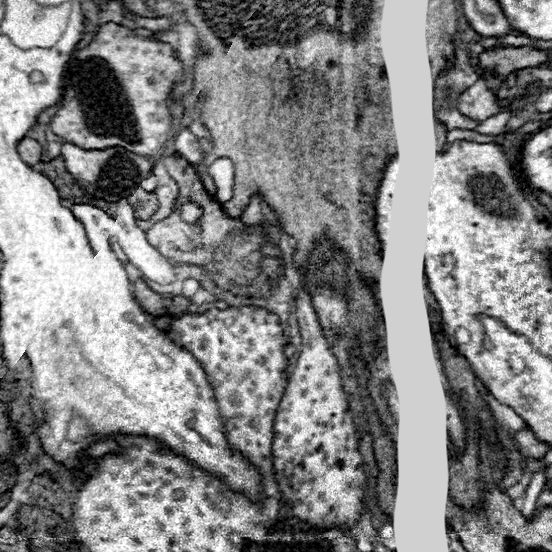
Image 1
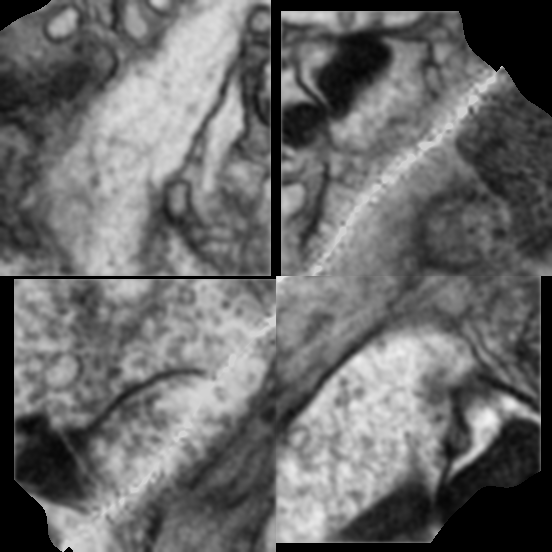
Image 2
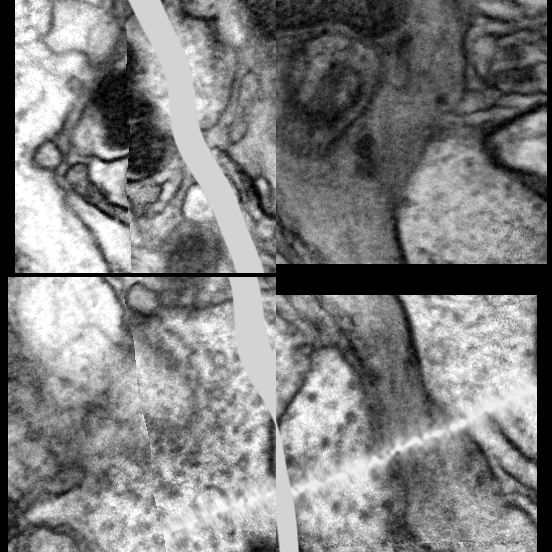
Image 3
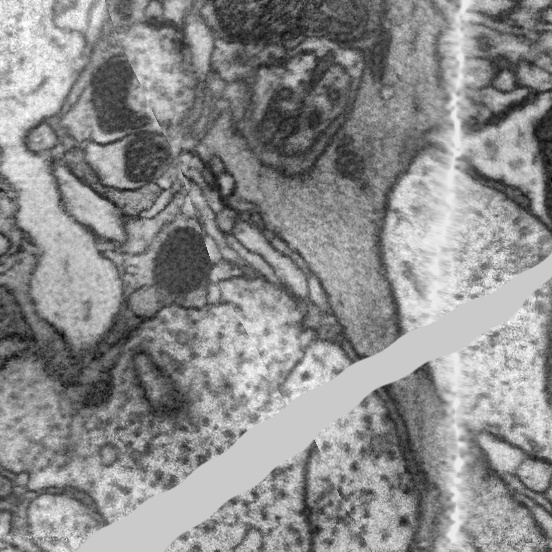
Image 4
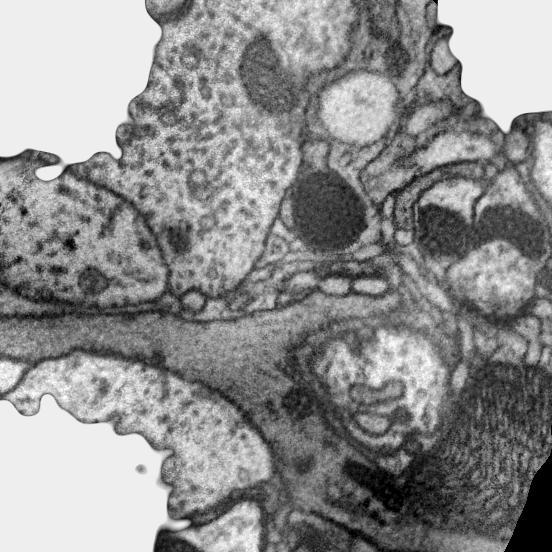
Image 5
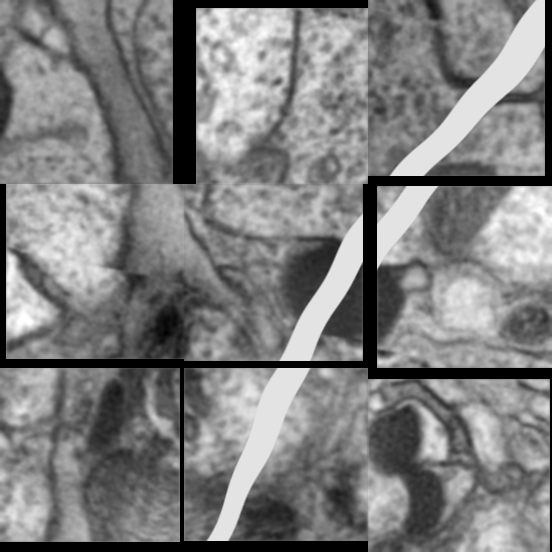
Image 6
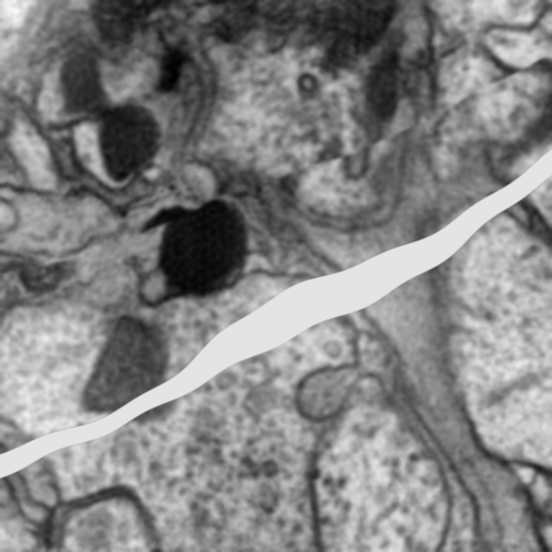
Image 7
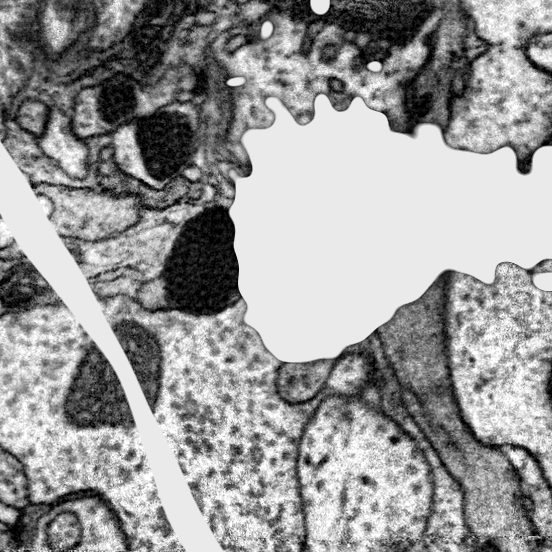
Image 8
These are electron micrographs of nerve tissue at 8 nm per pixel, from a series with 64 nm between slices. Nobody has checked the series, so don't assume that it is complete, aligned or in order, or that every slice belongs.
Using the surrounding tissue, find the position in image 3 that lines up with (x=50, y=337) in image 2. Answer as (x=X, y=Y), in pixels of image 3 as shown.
(x=174, y=499)

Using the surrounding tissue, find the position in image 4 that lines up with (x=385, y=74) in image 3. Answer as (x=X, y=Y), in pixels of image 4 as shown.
(x=362, y=78)

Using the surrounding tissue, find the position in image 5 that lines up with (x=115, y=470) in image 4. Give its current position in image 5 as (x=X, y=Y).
(x=180, y=48)

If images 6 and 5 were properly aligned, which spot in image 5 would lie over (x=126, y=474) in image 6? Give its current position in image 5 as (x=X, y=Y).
(x=428, y=485)

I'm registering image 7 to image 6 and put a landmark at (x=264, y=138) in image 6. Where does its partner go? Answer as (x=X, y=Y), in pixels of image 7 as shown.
(x=328, y=425)

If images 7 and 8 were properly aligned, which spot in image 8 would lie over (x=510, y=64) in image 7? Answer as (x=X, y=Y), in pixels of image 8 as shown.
(x=545, y=65)

